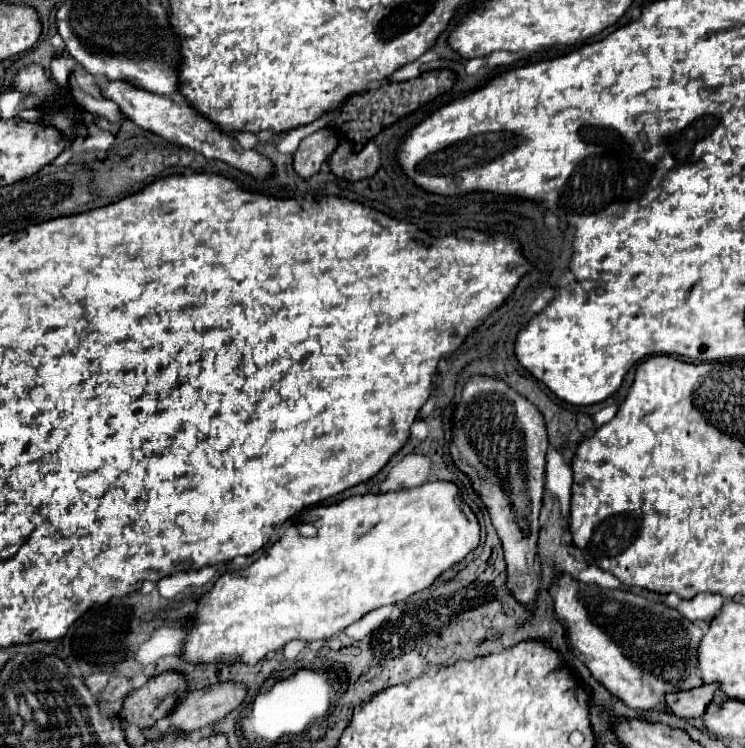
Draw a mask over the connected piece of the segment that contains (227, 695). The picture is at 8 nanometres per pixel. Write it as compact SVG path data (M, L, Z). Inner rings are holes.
M219 682L201 690L187 692L173 710L171 728L195 732L225 718L231 710L239 708L247 698L247 684Z

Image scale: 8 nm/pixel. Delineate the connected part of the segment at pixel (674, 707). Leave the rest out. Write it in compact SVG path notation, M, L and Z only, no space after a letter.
M703 684L695 690L679 692L679 694L667 694L667 708L683 718L701 718L707 710L707 706L713 702L713 698L719 694L721 684Z

